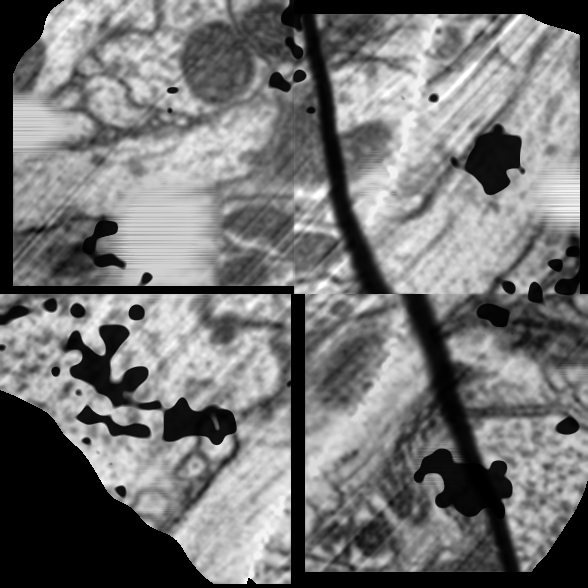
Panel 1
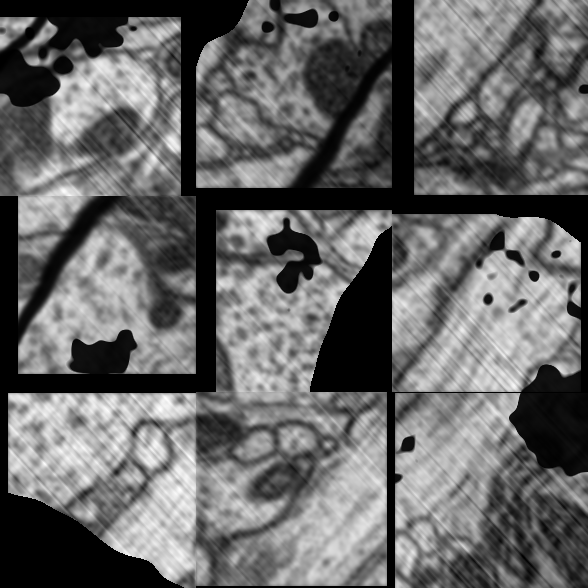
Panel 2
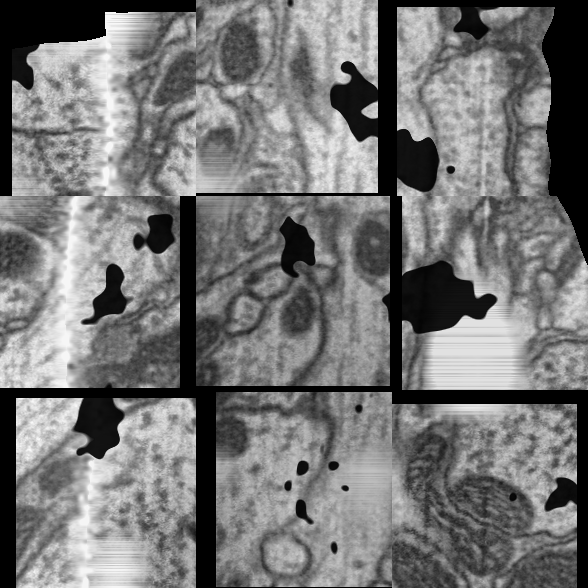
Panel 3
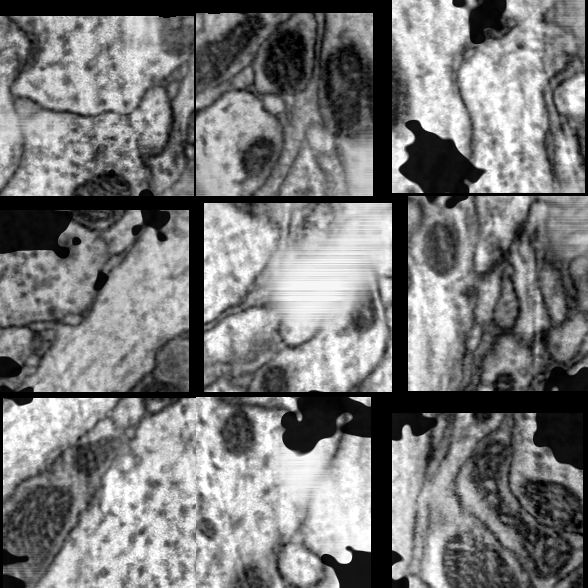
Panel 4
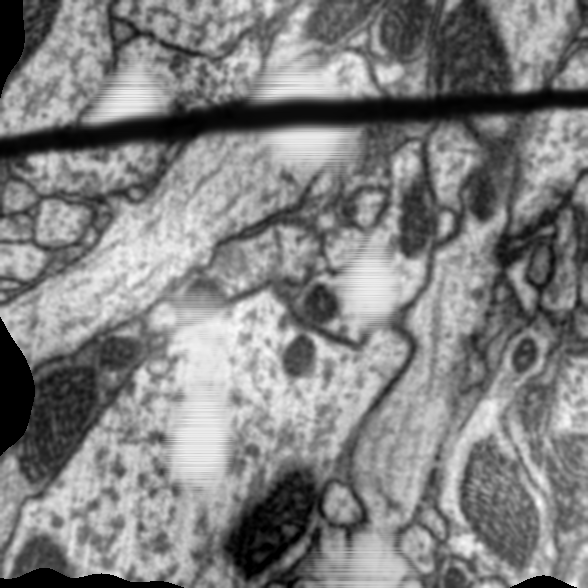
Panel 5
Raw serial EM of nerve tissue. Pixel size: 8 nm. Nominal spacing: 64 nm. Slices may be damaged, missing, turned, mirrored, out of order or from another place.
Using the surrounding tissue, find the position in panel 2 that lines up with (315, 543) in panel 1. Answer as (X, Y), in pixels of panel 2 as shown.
(418, 583)

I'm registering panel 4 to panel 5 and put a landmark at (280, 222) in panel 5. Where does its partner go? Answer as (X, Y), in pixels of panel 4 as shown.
(235, 316)

